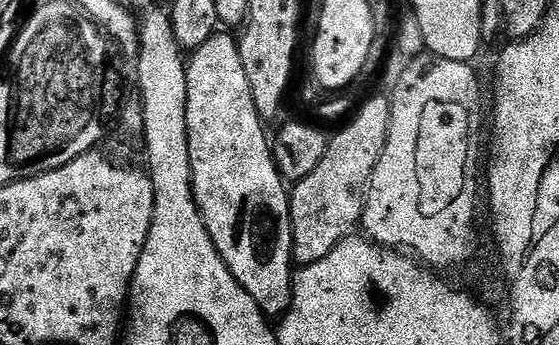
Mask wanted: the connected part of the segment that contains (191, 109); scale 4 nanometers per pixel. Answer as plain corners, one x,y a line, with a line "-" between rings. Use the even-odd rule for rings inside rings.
223,31
216,32
215,36
209,39
209,43
201,43
190,54
187,66
187,134
189,135
189,163
191,164
191,190
195,196
195,202
199,208
201,219
233,279
257,299
257,307
268,319
282,318
283,314
291,307
291,287
293,284
293,227
291,226
291,199
288,186
285,184
283,176
279,174
279,166
275,164
275,154
272,142
269,140
269,133
265,128
265,122
260,117
257,107
253,103
253,91
249,87
249,75
245,75
245,67
241,63
241,51
238,40
234,36
226,37

